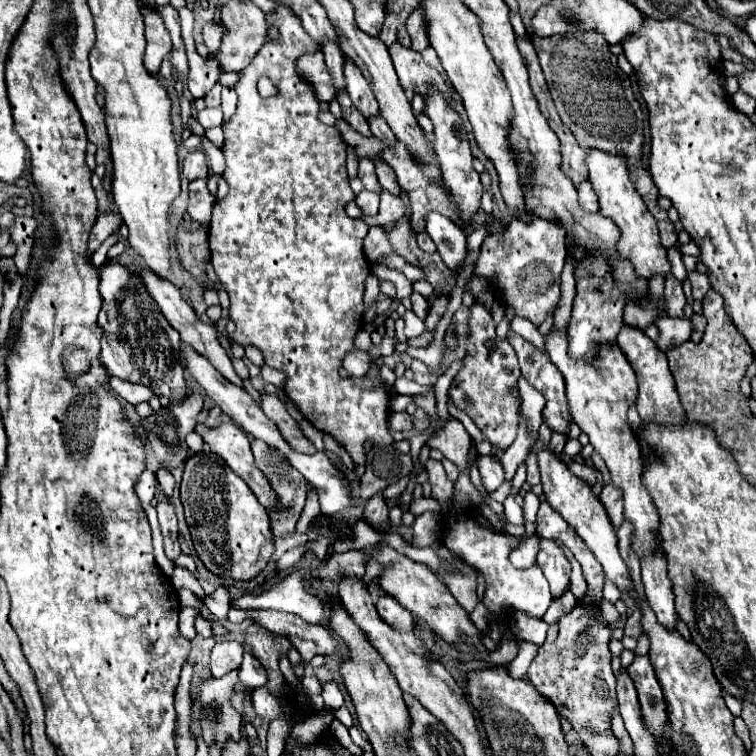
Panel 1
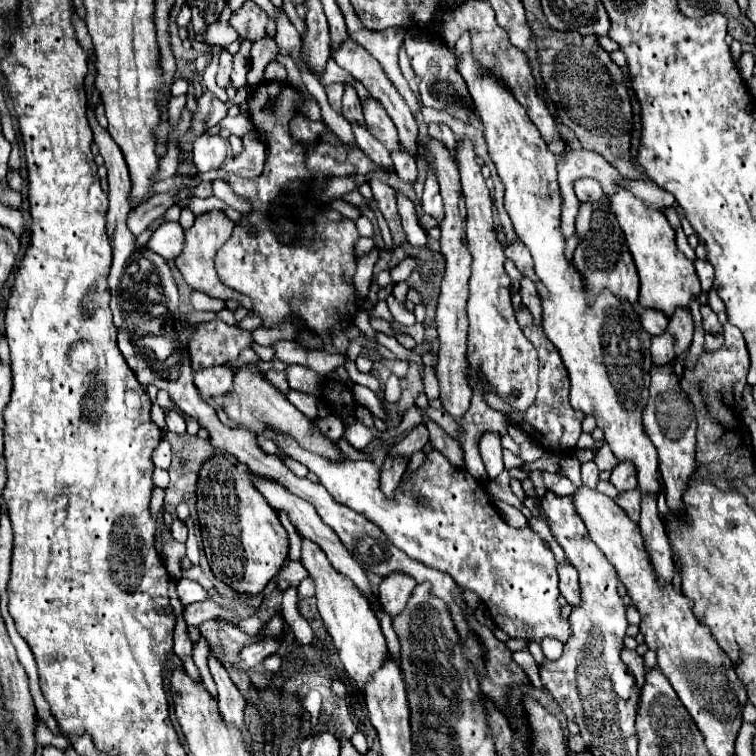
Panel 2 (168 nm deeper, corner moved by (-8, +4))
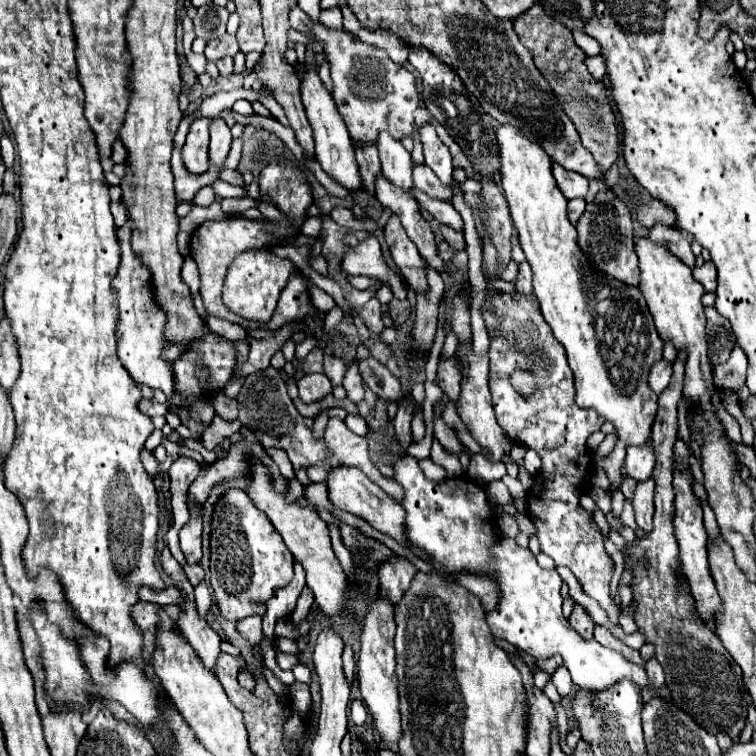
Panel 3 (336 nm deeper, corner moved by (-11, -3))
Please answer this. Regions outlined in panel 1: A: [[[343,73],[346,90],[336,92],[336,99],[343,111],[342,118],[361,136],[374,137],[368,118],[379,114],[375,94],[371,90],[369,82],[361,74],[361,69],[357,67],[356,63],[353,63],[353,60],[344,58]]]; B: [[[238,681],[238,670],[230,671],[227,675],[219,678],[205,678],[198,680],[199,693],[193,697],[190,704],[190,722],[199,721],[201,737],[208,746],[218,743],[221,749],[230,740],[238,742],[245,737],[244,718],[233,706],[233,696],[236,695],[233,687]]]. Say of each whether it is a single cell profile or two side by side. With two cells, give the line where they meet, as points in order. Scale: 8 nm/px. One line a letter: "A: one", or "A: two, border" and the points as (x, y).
A: two, border (346, 89), (352, 104), (367, 118)
B: one

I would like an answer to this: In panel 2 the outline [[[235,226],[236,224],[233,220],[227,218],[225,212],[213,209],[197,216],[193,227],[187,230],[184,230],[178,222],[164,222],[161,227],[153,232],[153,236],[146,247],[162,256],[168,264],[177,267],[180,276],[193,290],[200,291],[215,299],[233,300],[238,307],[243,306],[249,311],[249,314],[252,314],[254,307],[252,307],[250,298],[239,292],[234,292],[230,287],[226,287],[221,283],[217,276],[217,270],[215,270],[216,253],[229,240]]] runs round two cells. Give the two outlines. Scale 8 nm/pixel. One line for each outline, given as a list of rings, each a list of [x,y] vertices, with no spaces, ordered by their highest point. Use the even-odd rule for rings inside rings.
[[[217,209],[207,211],[199,215],[195,219],[193,227],[185,230],[185,244],[183,252],[176,256],[173,267],[177,267],[183,280],[196,291],[200,291],[209,297],[213,297],[219,300],[233,300],[237,306],[243,306],[249,314],[254,312],[252,307],[252,301],[244,294],[234,292],[230,287],[226,287],[217,276],[217,270],[215,270],[214,260],[217,251],[223,246],[223,244],[229,240],[232,235],[233,228],[236,224],[230,218],[227,218],[225,212]]]
[[[164,222],[153,232],[146,247],[162,256],[165,262],[173,266],[176,256],[183,252],[184,244],[185,230],[183,227],[178,222]]]

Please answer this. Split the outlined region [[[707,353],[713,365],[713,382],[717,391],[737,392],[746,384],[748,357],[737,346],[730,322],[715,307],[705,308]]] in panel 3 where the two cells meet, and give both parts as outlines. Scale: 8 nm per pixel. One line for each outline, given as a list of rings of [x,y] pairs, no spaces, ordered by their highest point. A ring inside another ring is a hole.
[[[715,307],[705,308],[705,316],[708,358],[711,365],[717,366],[728,361],[737,342],[730,322],[721,316]]]
[[[735,345],[727,362],[713,366],[713,382],[717,391],[737,392],[746,384],[748,357],[745,350]]]

